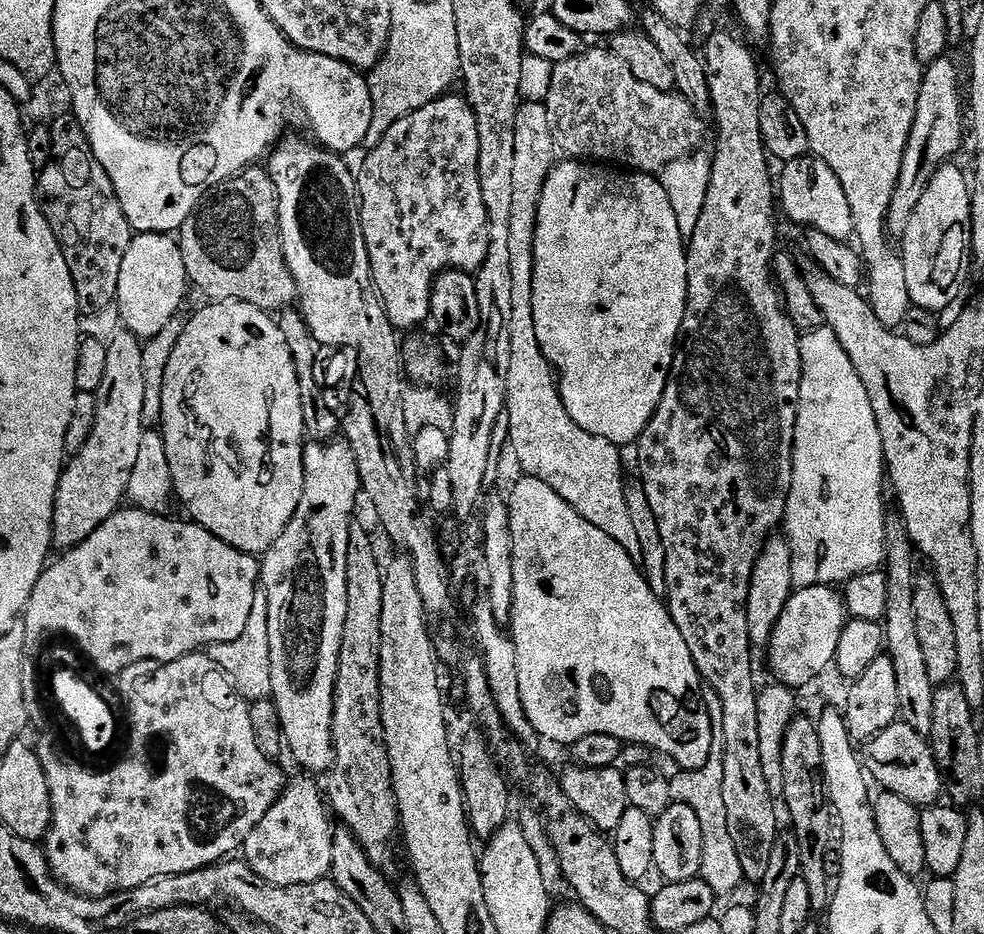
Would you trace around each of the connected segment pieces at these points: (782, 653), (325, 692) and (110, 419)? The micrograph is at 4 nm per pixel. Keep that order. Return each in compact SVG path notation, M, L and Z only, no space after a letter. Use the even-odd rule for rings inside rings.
M823 584L809 588L797 588L774 626L772 641L768 643L766 655L772 672L785 688L799 690L806 682L821 674L831 660L836 659L838 638L846 623L844 597L835 587Z
M343 438L329 440L327 442L308 442L304 445L304 485L302 486L302 502L298 502L298 510L294 518L282 530L278 542L270 546L268 552L263 553L260 560L260 584L266 590L268 599L268 625L270 626L270 678L272 679L272 694L270 699L276 704L280 715L283 743L287 751L292 751L292 756L304 768L312 772L327 773L332 767L335 758L332 749L332 723L334 722L334 690L338 678L338 654L342 650L342 626L346 626L346 550L350 542L350 530L354 523L352 511L356 508L356 499L361 499L360 475L358 474L358 462L354 458L354 450Z
M119 330L107 342L106 378L95 392L96 413L94 426L87 442L67 461L60 485L56 491L56 505L52 519L52 543L57 549L78 546L106 518L119 512L128 494L130 473L138 459L138 446L142 446L145 426L142 406L146 403L146 382L142 378L144 346L139 336Z

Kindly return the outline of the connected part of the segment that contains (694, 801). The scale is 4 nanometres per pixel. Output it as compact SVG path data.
M712 741L712 753L706 766L691 770L680 770L671 777L672 799L675 803L690 806L702 826L702 866L699 879L707 882L717 897L724 898L727 892L745 883L742 862L738 862L738 850L734 850L734 838L730 838L730 825L726 822L726 801L722 798L722 762L724 741Z

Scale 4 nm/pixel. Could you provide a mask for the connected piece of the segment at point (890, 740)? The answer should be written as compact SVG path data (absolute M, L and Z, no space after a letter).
M898 720L865 743L862 750L865 769L883 791L898 794L919 808L933 807L943 797L943 777L937 766L931 743L916 730Z

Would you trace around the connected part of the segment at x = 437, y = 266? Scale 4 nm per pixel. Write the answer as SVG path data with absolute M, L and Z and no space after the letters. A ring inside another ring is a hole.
M445 94L440 99L432 100L421 109L414 110L409 116L401 118L390 126L378 146L363 157L362 172L358 177L358 199L360 201L360 221L362 234L366 238L366 250L370 258L372 283L376 285L376 295L379 296L384 312L393 328L416 328L430 316L430 294L432 283L444 272L477 273L488 253L488 215L486 202L482 202L482 182L478 178L478 122L474 118L474 110L463 95Z

